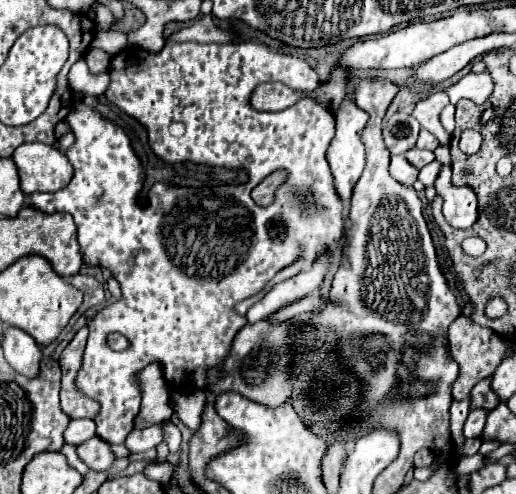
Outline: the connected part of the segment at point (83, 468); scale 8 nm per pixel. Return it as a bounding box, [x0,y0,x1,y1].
[61,443,90,476]

